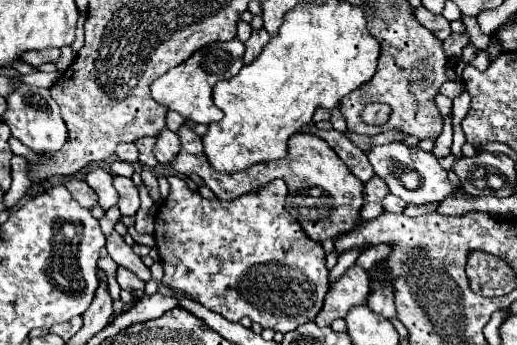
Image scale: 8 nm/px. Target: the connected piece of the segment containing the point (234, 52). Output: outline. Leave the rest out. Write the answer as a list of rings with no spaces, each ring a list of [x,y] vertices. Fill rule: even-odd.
[[[236,38],[230,42],[212,42],[200,50],[196,50],[188,60],[178,64],[176,68],[168,70],[164,76],[152,82],[152,98],[166,106],[168,110],[174,110],[182,114],[186,120],[200,122],[200,124],[212,124],[222,118],[222,110],[214,106],[212,102],[212,88],[218,80],[228,80],[238,74],[238,70],[244,66],[244,44]]]

